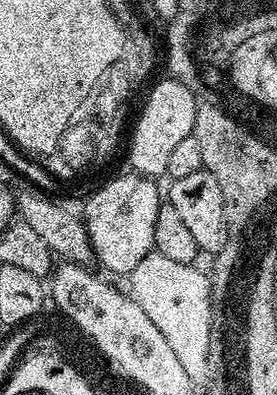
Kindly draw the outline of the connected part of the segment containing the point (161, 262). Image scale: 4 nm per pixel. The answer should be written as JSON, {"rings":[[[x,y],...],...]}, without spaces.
{"rings":[[[151,250],[136,265],[129,276],[129,294],[132,299],[149,313],[149,321],[161,329],[165,341],[177,353],[177,361],[189,373],[191,379],[204,378],[207,368],[207,324],[210,312],[207,302],[207,283],[202,275],[196,275],[189,263],[169,261],[169,257],[161,257],[161,253]]]}

